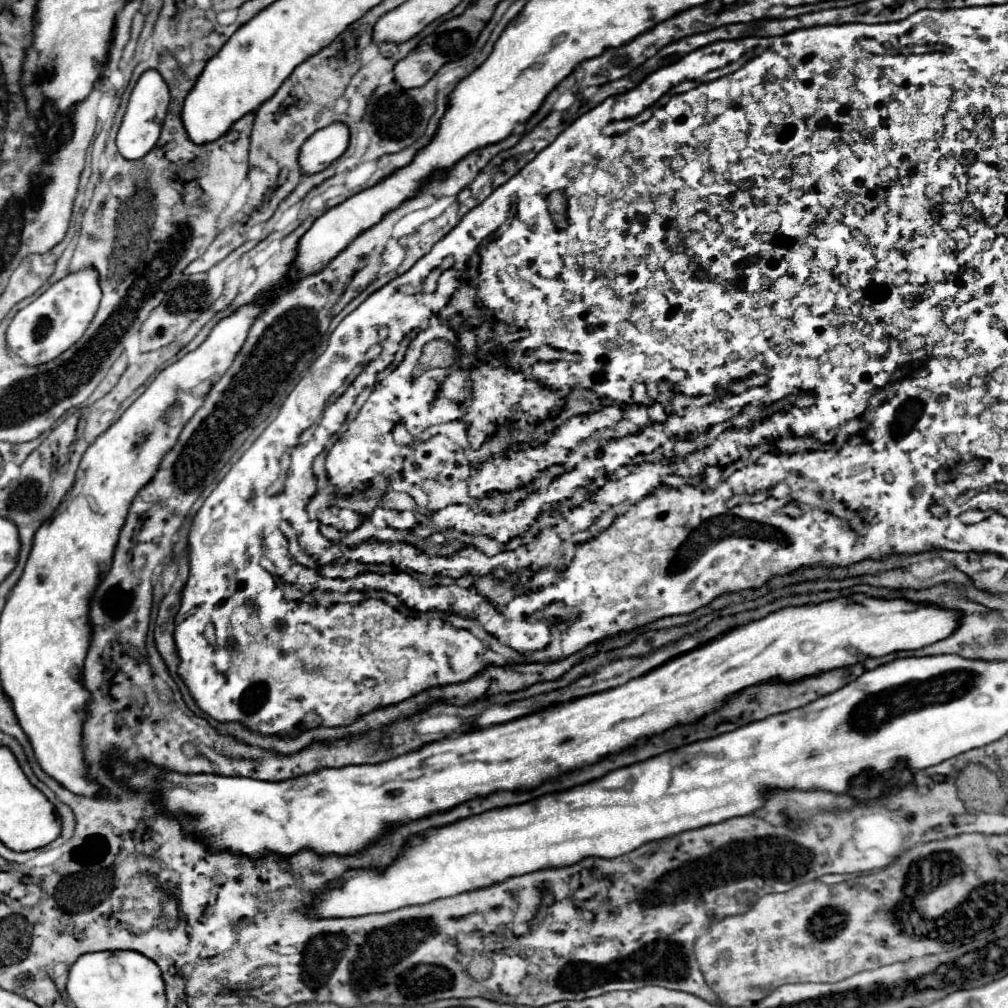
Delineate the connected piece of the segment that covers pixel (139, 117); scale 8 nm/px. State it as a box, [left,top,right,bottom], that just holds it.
[117,70,169,160]

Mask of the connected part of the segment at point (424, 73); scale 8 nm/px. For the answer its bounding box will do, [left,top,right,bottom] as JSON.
[393,48,447,88]

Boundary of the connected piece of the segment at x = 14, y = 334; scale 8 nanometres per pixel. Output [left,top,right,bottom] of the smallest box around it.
[7,268,101,366]

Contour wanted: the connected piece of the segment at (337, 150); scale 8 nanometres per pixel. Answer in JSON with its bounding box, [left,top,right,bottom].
[299,122,349,174]

